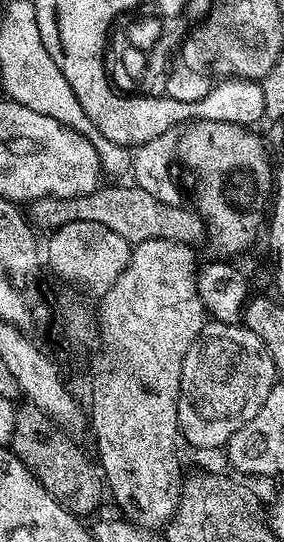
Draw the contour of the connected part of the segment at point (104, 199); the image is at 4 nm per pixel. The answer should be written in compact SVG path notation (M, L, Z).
M103 185L84 196L36 199L29 204L28 218L35 228L43 227L46 233L53 233L64 225L72 225L72 221L96 221L96 225L104 225L112 229L112 233L120 233L120 237L132 245L153 239L171 239L189 245L196 245L201 239L203 242L208 227L197 210L190 208L189 211L186 205L168 205L152 193L144 193L144 189L137 185L129 186Z

